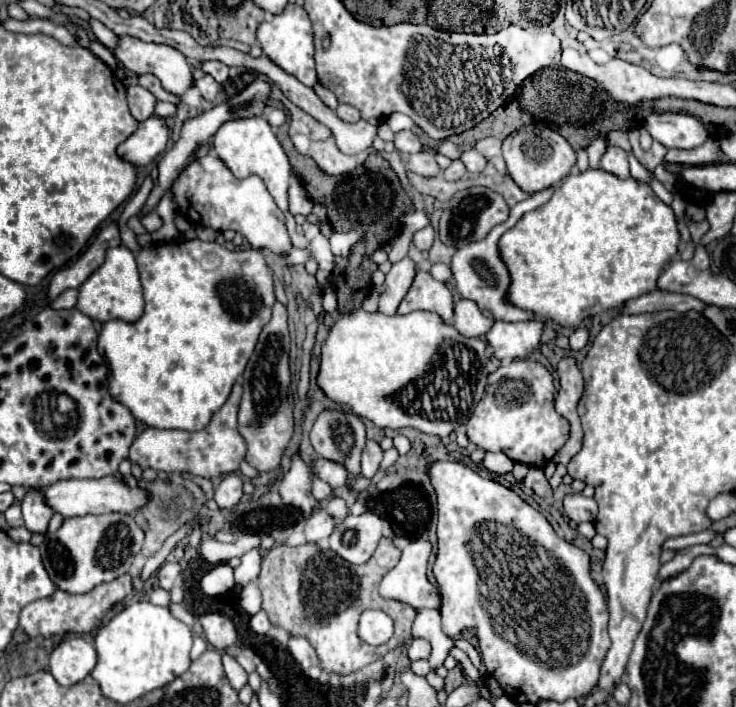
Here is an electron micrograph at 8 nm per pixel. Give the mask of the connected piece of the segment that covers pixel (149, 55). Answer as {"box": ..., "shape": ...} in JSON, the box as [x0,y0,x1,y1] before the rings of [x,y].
{"box":[113,35,193,97],"shape":[[[119,35],[117,39],[119,39],[119,41],[117,41],[117,47],[113,49],[113,53],[115,53],[115,57],[123,63],[123,67],[129,69],[131,73],[135,73],[135,75],[151,73],[151,75],[155,75],[155,77],[161,81],[161,85],[163,85],[169,93],[177,95],[177,97],[181,97],[181,95],[191,87],[191,83],[193,83],[191,67],[189,67],[189,63],[187,63],[187,57],[185,57],[181,51],[177,51],[177,49],[169,47],[169,45],[157,45],[157,43],[137,41],[137,37],[121,37],[121,35]]]}

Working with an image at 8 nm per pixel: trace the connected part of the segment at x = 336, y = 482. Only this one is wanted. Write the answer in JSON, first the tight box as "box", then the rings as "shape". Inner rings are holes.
{"box":[315,457,347,489],"shape":[[[319,457],[315,461],[315,473],[325,483],[329,483],[333,489],[337,489],[337,487],[341,487],[341,485],[347,483],[347,469],[345,469],[345,465],[335,463],[335,461],[325,461],[323,457]]]}

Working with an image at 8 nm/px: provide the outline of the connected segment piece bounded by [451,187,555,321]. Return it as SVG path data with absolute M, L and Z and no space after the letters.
M549 187L545 191L539 191L539 193L533 193L529 199L517 203L513 209L511 209L511 215L505 223L497 225L485 239L481 241L475 241L475 243L469 243L465 247L459 247L451 259L451 271L453 271L453 281L455 281L455 289L459 291L459 295L463 299L471 299L479 305L479 309L487 315L487 317L493 317L493 319L501 319L501 321L527 321L527 319L533 319L535 315L531 311L525 311L525 309L519 309L515 307L513 303L509 303L507 299L507 287L511 285L511 275L509 275L509 269L505 265L505 261L501 259L501 253L499 253L499 239L505 231L509 231L511 227L515 227L515 223L527 213L527 211L533 211L537 207L541 207L543 203L549 201L549 197L553 195L555 187Z

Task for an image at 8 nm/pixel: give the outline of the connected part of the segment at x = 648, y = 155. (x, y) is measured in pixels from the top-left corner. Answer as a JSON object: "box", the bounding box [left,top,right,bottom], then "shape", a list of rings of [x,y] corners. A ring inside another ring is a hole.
{"box":[637,141,667,171],"shape":[[[653,141],[651,149],[649,149],[649,151],[639,153],[639,155],[637,155],[637,159],[641,161],[641,165],[643,165],[643,167],[647,167],[647,169],[651,169],[651,171],[653,171],[657,165],[661,165],[661,163],[663,163],[665,153],[667,153],[665,145],[661,145],[659,141]]]}

